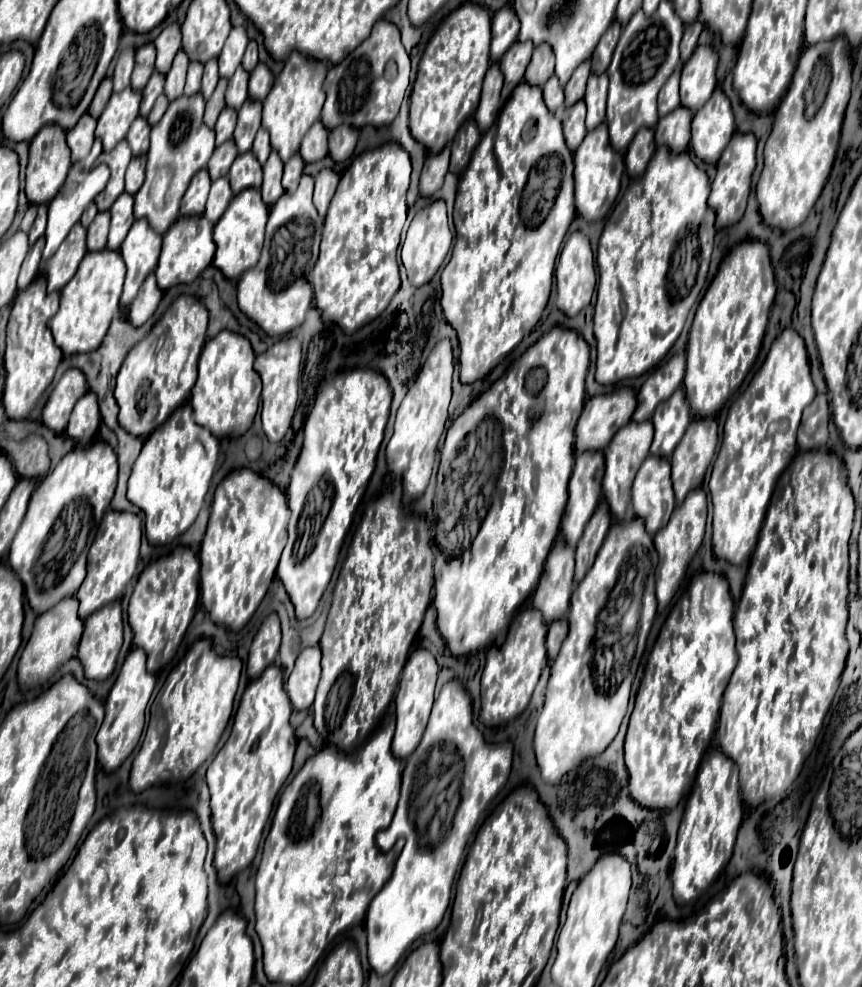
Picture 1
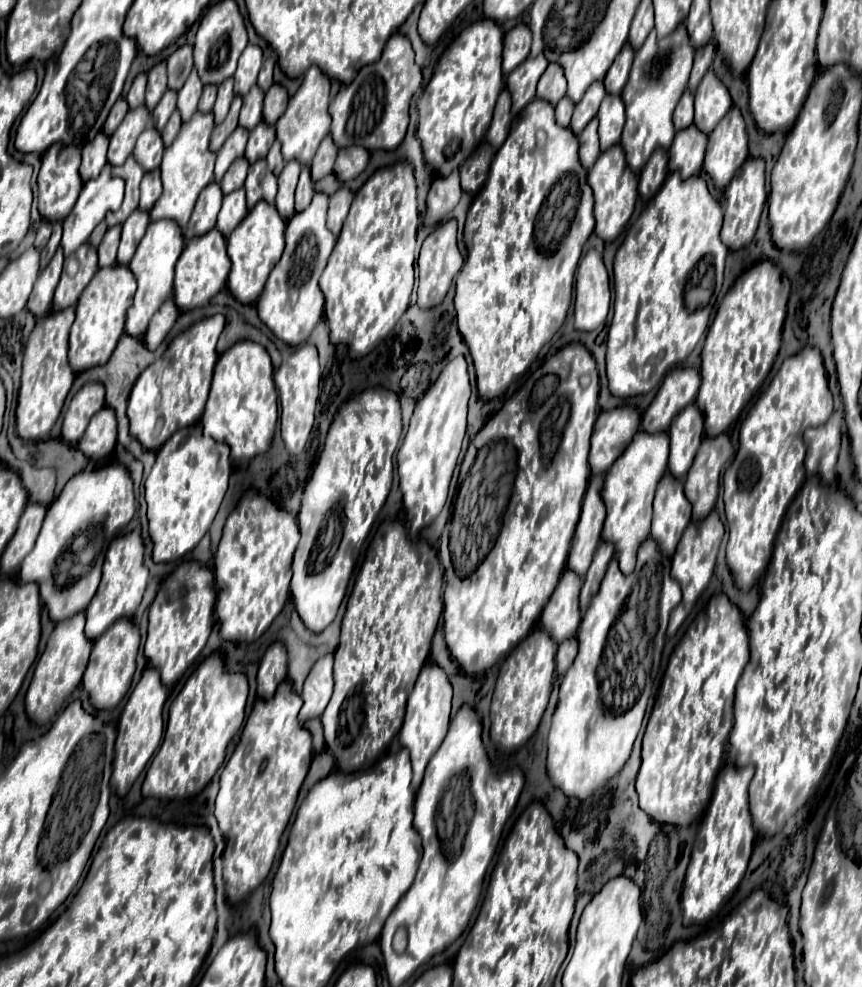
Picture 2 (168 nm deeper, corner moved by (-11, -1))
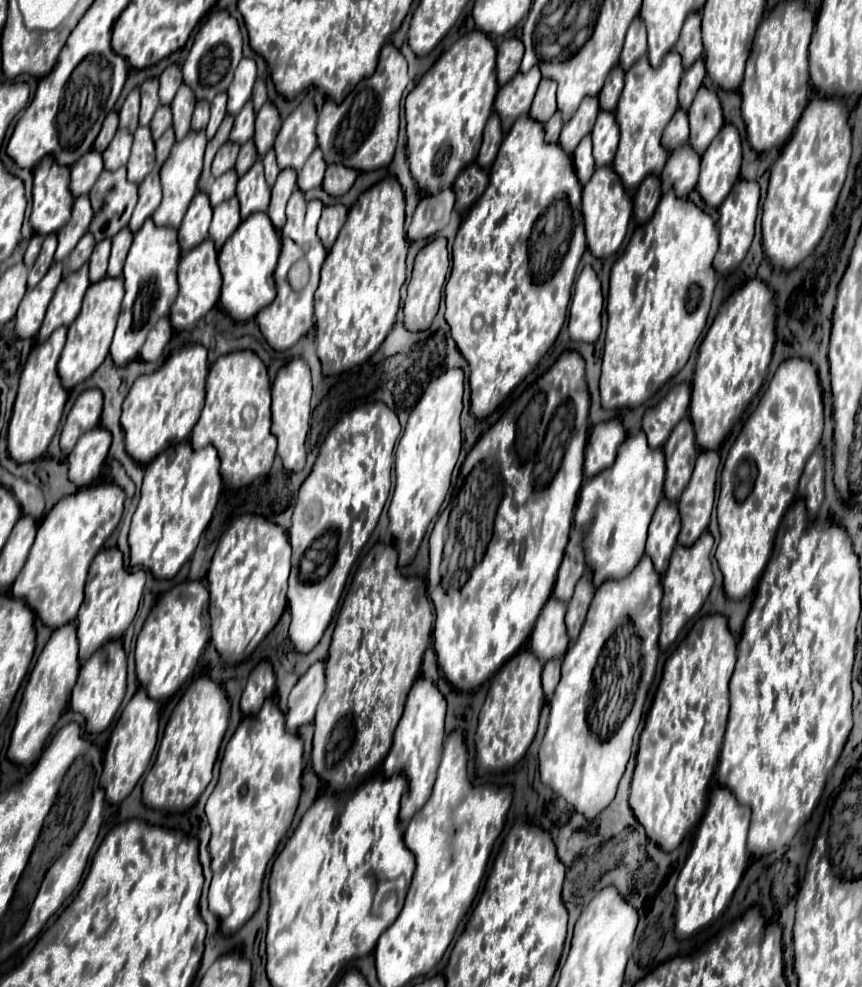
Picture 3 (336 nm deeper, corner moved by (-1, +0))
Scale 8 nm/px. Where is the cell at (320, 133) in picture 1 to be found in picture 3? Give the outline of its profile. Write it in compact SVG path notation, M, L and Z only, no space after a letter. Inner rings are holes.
M315 148L313 154L309 156L309 160L305 162L305 166L301 168L301 172L297 174L297 186L299 186L299 190L307 192L311 188L321 186L325 168L327 168L327 164L323 160L323 152L319 148Z

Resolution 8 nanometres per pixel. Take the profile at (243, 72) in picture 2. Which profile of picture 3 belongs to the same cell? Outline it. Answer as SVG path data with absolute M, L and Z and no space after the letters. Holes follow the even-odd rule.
M241 58L233 82L229 86L229 100L227 100L227 112L231 116L235 116L243 104L251 98L251 90L257 78L257 68L255 68L255 60L251 58Z

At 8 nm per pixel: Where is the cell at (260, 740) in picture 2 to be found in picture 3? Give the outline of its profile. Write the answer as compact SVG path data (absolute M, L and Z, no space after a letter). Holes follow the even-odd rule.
M267 698L263 708L255 716L245 716L241 720L239 728L229 740L221 760L219 782L205 804L205 812L211 826L209 852L213 870L213 880L209 888L209 910L221 920L221 930L225 934L233 934L235 930L239 930L259 906L259 892L267 864L273 858L281 838L285 836L299 804L301 772L303 772L303 740L297 734L285 730L283 712L279 710L273 698Z

